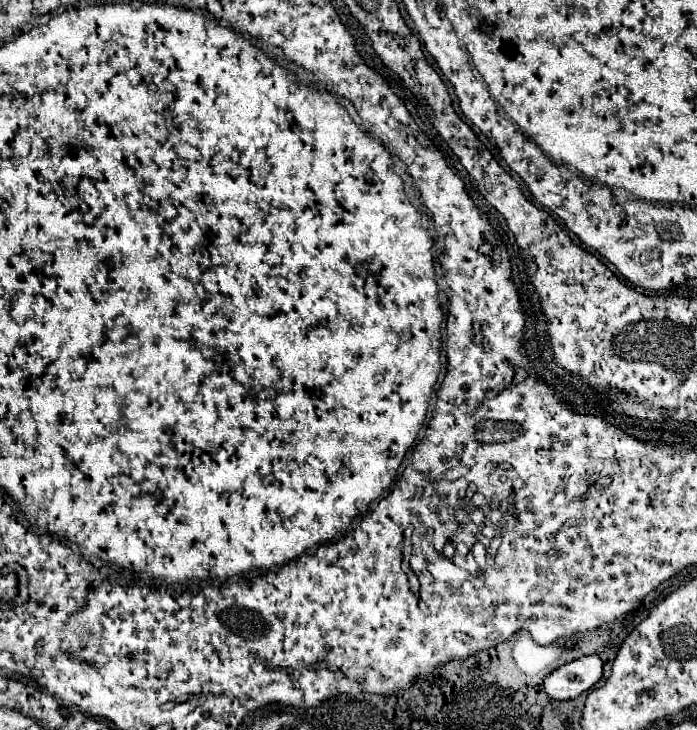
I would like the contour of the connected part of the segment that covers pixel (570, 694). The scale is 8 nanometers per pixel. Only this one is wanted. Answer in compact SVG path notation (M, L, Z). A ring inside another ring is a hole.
M581 656L569 664L553 670L543 686L553 700L571 700L581 692L593 688L603 676L603 662L599 656Z

